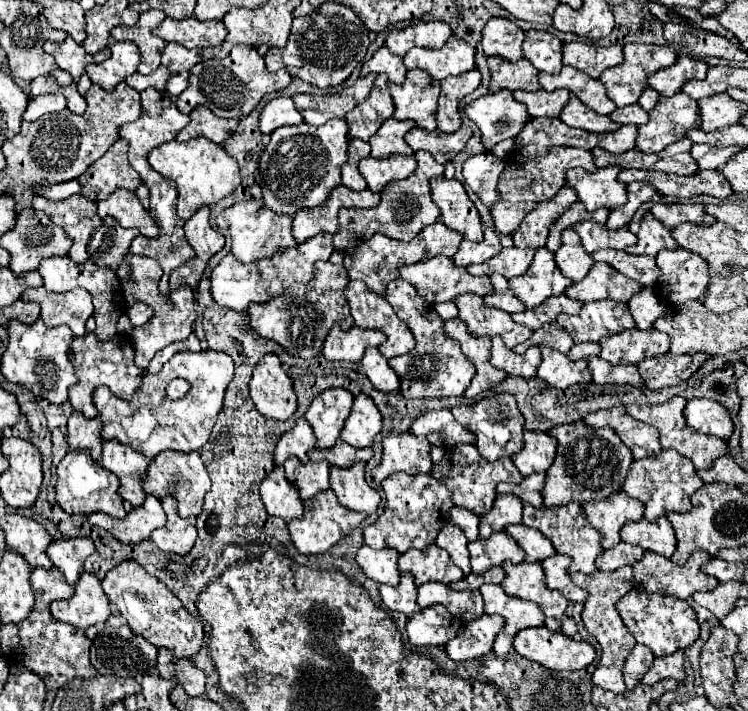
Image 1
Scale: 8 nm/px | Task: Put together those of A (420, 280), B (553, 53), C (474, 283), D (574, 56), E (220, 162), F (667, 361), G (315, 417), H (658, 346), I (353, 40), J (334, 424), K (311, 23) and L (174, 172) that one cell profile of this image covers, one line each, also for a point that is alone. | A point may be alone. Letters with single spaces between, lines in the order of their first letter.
A C
B
D
E L
F
G J
H
I K

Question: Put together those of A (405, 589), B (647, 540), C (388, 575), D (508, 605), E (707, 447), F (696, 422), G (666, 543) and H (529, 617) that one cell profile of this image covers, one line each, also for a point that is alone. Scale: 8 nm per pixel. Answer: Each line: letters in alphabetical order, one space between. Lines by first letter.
A
B G
C
D H
E
F

